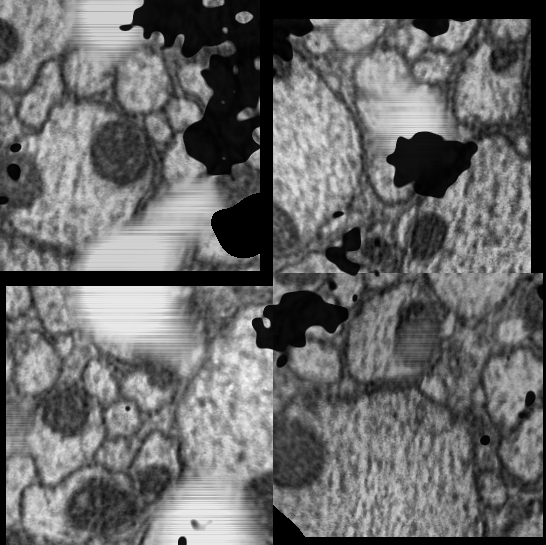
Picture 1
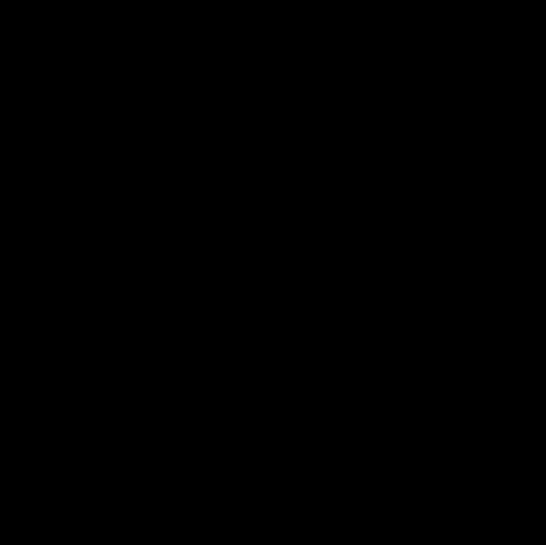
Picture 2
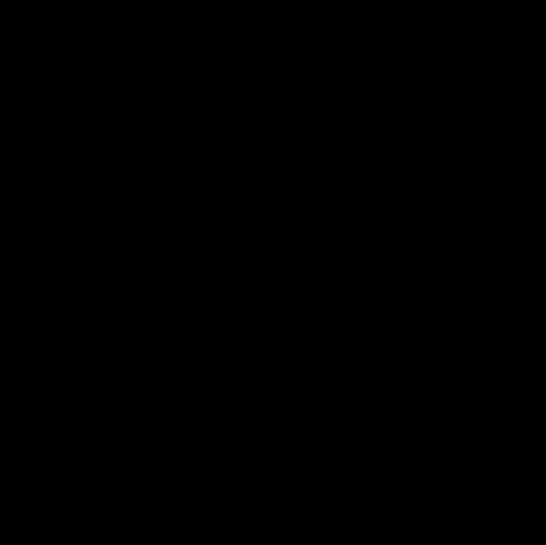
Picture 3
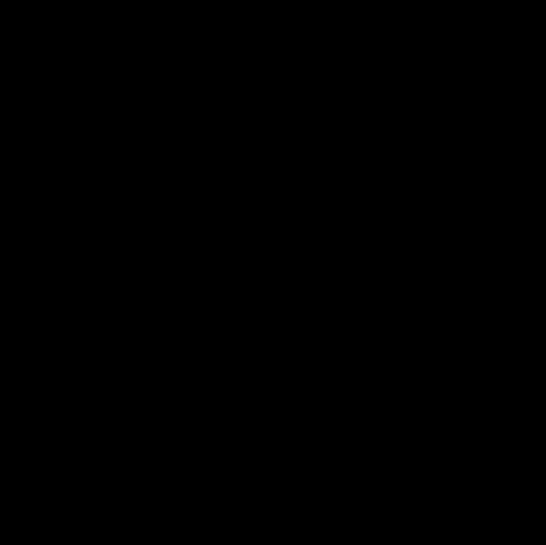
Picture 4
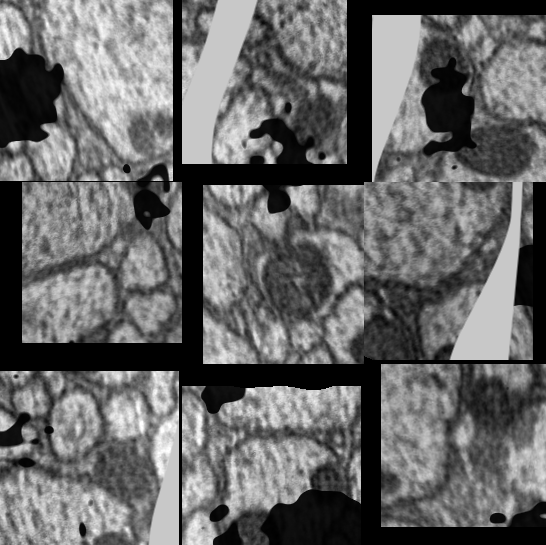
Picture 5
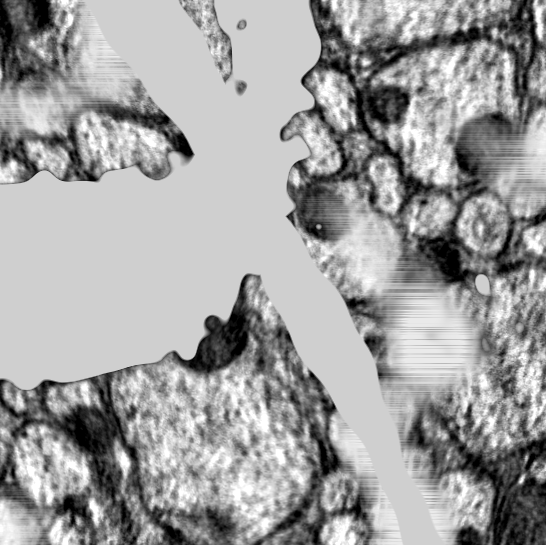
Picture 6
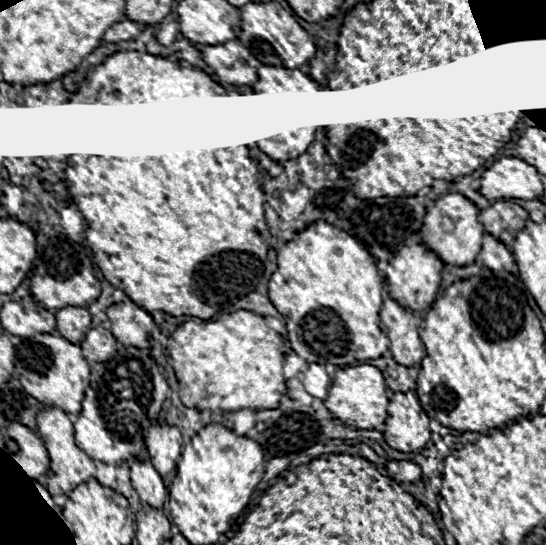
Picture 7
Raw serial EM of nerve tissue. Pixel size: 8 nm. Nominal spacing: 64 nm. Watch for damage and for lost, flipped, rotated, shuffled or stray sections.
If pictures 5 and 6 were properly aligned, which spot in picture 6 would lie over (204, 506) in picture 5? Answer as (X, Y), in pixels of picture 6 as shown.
(538, 105)

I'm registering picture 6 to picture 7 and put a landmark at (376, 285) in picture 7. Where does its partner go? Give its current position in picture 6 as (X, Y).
(393, 228)

